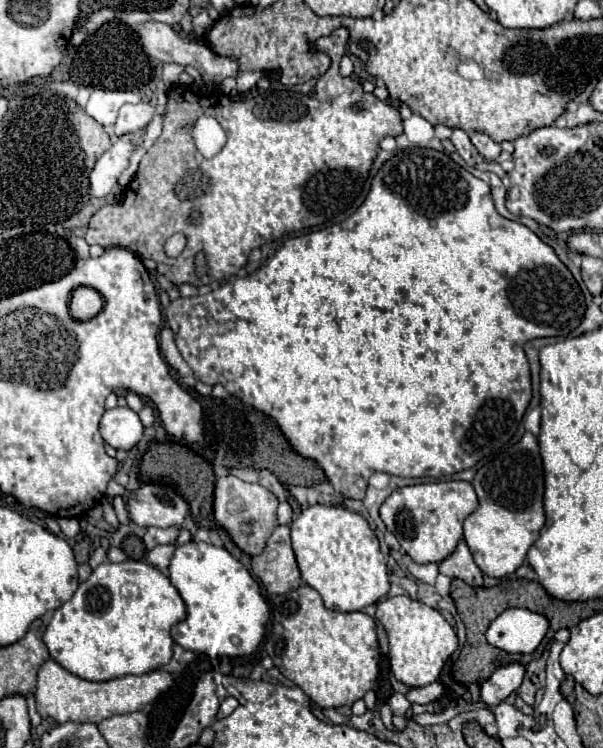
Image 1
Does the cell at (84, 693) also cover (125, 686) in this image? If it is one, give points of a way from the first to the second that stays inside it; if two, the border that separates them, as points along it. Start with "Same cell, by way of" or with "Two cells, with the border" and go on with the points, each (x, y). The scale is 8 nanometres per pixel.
Same cell, by way of (103, 687)

